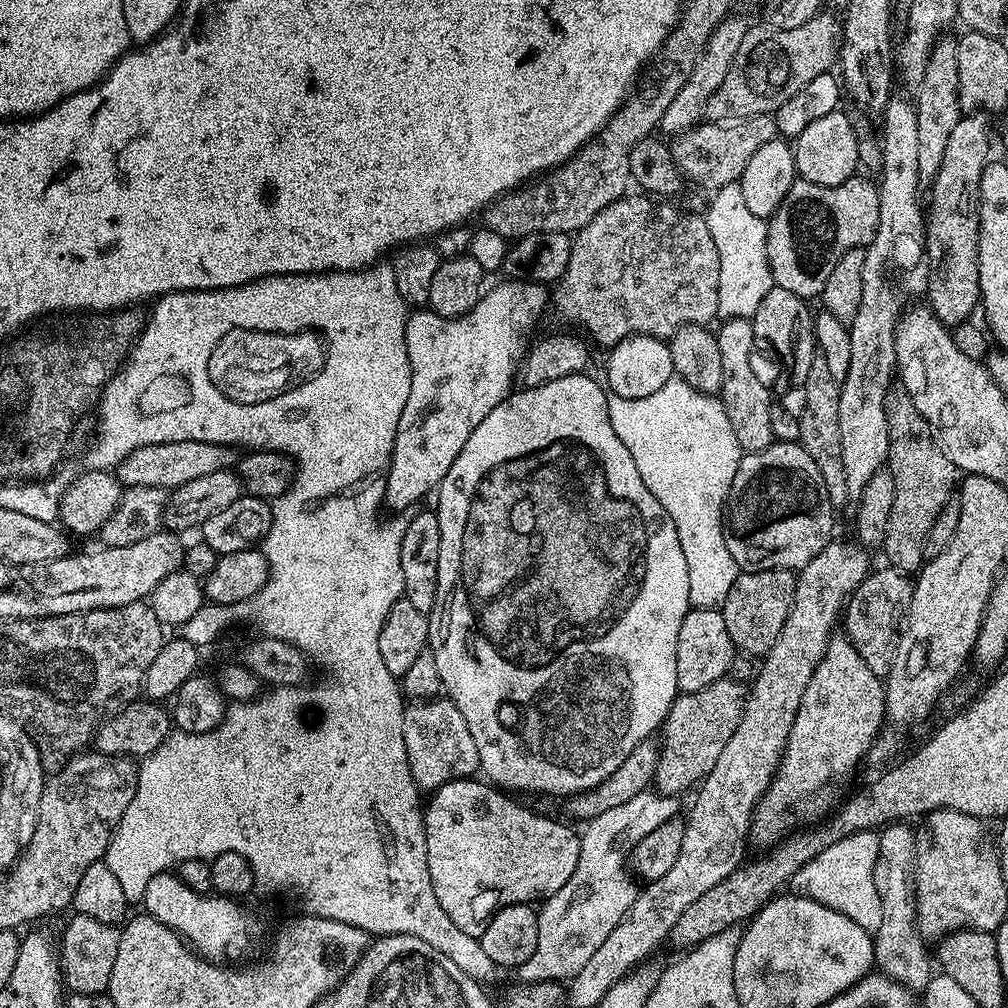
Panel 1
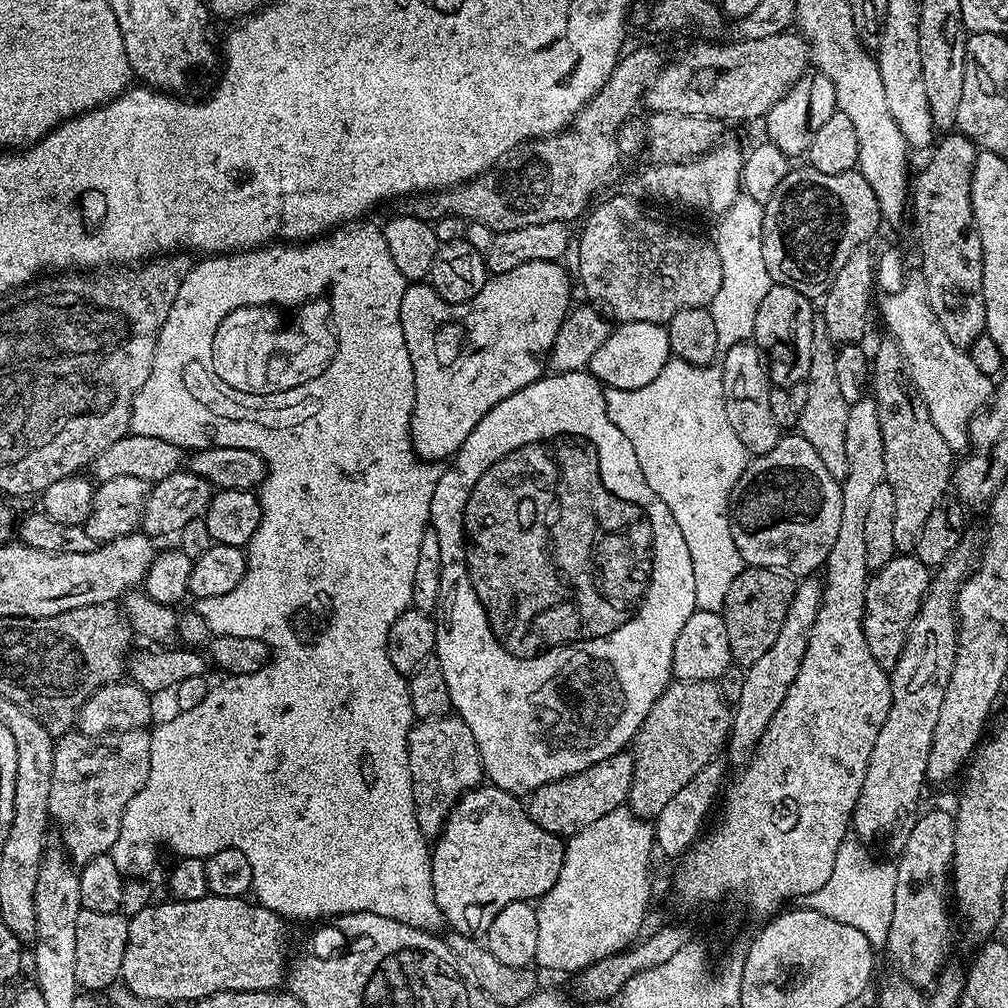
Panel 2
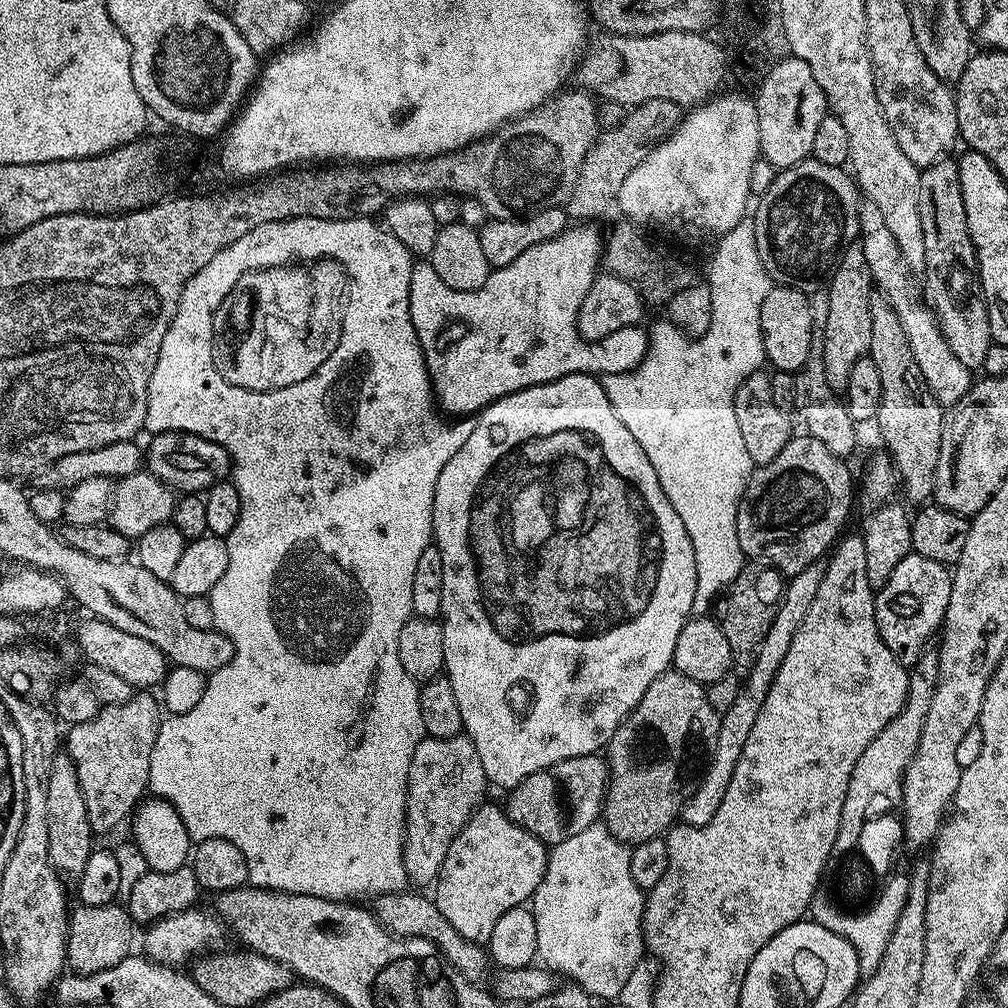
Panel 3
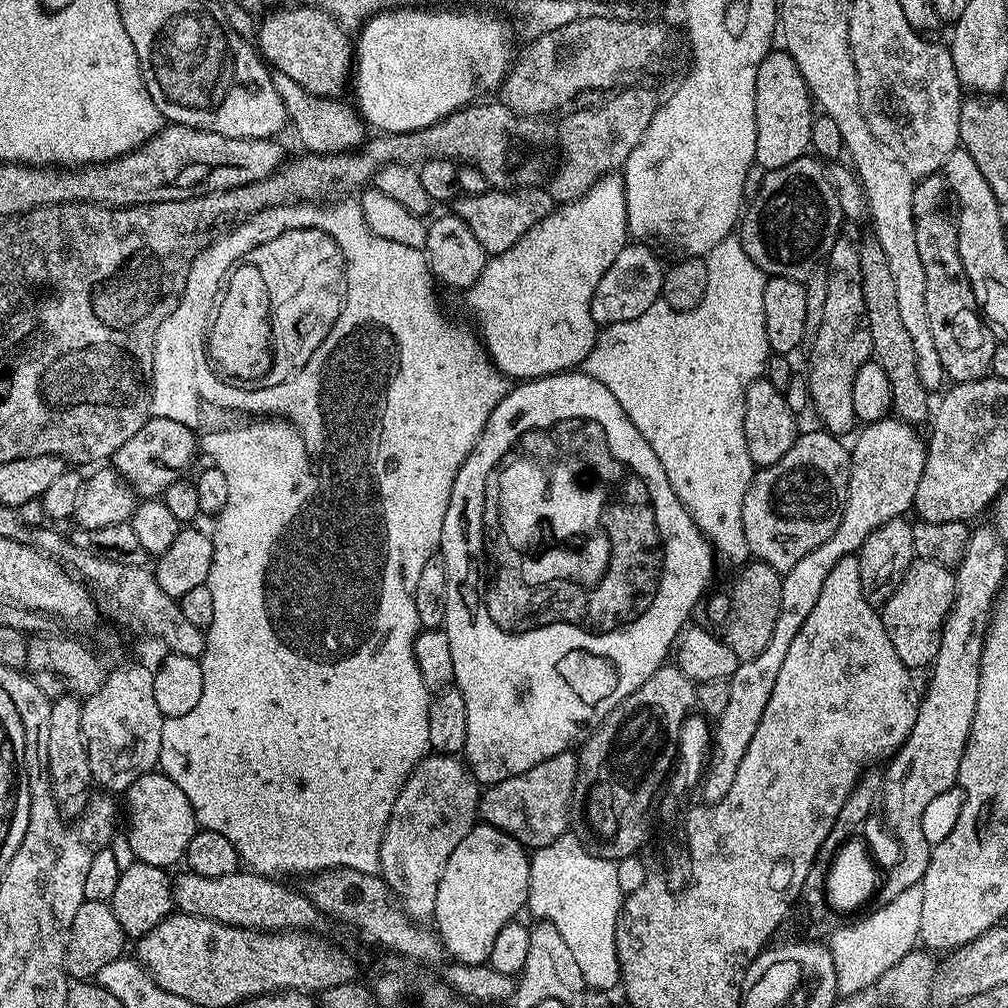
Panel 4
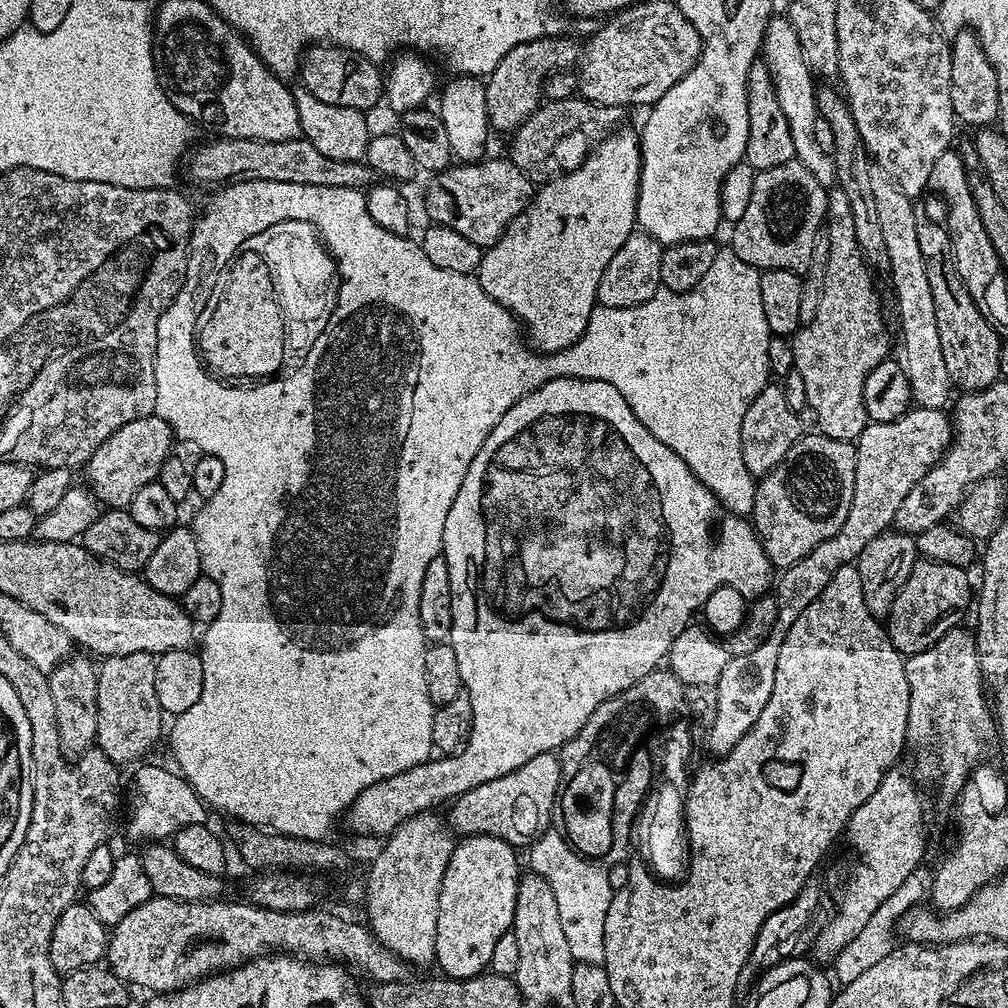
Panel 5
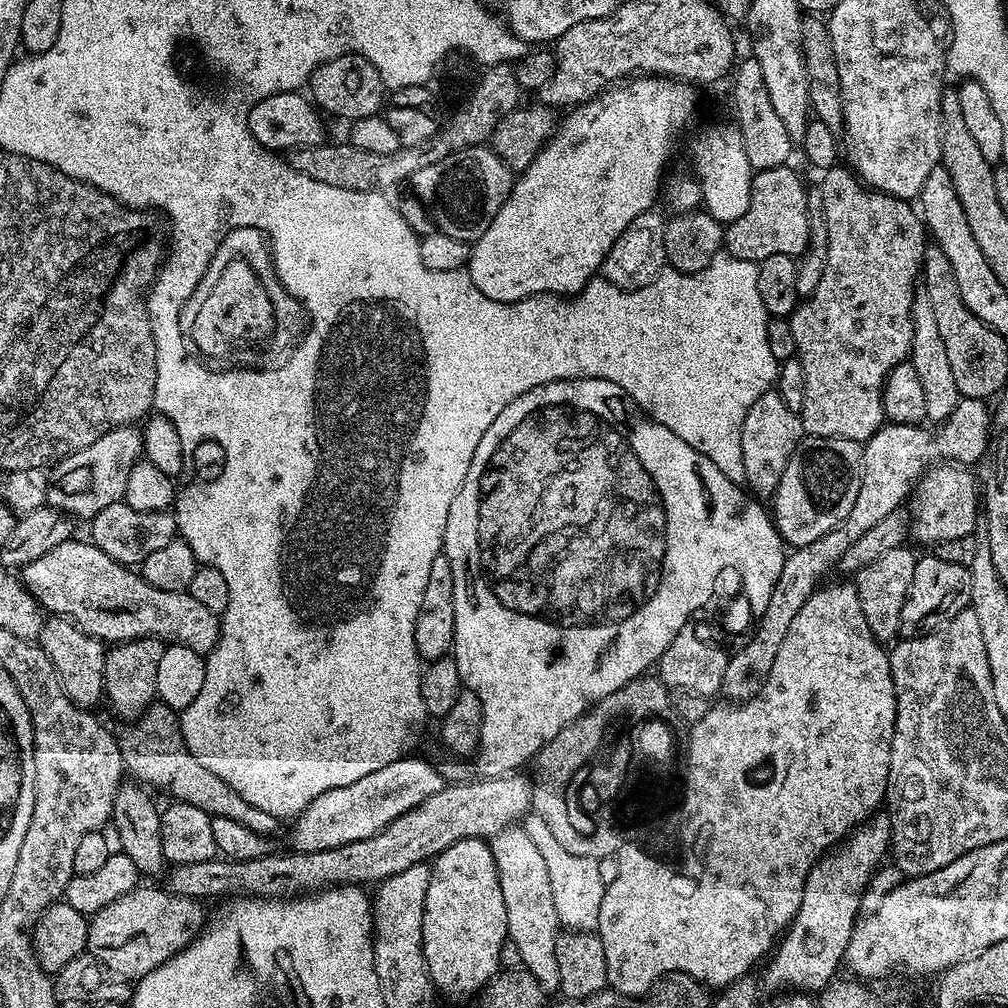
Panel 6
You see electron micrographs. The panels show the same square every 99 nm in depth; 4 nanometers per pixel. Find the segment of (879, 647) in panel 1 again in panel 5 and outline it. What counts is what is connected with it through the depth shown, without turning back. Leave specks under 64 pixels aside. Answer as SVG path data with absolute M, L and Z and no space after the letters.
M917 559L910 570L910 578L898 590L894 606L886 617L890 642L907 658L934 646L951 628L961 623L960 615L969 611L974 600L974 584L968 581L969 573L958 566L946 566L942 562Z

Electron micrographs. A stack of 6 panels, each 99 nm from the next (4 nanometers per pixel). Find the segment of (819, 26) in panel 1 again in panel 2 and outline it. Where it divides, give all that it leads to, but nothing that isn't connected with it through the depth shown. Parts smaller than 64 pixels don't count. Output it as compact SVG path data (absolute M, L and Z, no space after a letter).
M789 30L778 34L774 38L754 38L753 40L737 39L736 44L696 44L689 52L684 52L672 65L661 67L656 73L656 77L652 79L652 83L648 85L643 97L643 107L648 107L649 113L653 112L673 112L674 114L694 114L695 116L705 116L707 120L718 120L727 122L727 120L756 120L767 117L768 111L774 107L780 99L790 90L790 86L794 86L794 82L798 82L798 78L809 71L810 53L809 43L804 36L797 34L795 31Z

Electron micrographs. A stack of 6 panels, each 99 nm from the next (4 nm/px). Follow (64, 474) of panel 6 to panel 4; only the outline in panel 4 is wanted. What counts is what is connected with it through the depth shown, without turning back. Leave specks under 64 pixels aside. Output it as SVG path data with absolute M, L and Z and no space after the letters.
M152 416L130 438L130 442L119 448L112 457L111 463L133 492L140 498L156 498L174 481L181 479L184 472L192 464L192 459L198 456L198 441L189 428L182 426L182 422L174 422L174 418Z

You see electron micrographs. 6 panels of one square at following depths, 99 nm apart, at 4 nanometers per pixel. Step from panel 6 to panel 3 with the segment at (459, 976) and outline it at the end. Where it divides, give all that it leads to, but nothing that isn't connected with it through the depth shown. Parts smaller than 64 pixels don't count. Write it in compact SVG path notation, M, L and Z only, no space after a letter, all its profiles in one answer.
M485 802L473 812L458 838L450 842L446 862L434 885L434 902L458 935L469 940L471 944L487 945L499 918L511 908L527 905L531 901L544 877L548 853L549 849L542 841L535 840L529 832L517 826L501 805L499 808L496 804Z

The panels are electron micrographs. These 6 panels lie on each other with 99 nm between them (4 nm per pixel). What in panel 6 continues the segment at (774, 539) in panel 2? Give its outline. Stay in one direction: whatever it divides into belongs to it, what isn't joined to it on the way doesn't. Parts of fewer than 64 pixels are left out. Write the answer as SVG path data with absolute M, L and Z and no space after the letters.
M817 436L801 439L784 468L780 486L770 504L770 515L785 545L810 546L810 542L818 542L818 538L830 534L830 530L843 522L862 486L863 457L864 450L858 440Z

